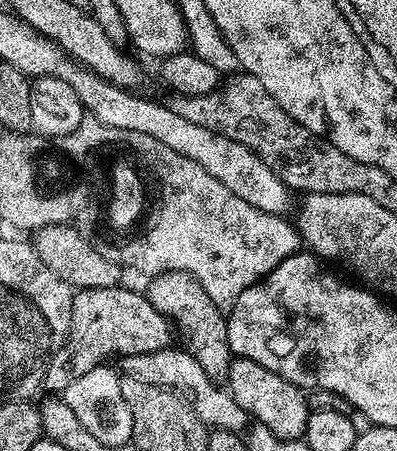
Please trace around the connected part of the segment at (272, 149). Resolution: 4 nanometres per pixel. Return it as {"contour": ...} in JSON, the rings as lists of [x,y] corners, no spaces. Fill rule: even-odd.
{"contour":[[[236,72],[207,94],[171,94],[166,99],[165,105],[173,112],[177,112],[177,116],[185,116],[185,120],[189,120],[192,124],[201,124],[201,128],[209,128],[229,140],[237,140],[237,144],[245,144],[245,148],[253,151],[258,158],[265,159],[277,177],[292,191],[303,194],[355,194],[355,178],[351,178],[351,174],[327,174],[327,166],[315,166],[315,162],[319,162],[319,150],[323,150],[323,154],[331,154],[334,144],[330,142],[327,146],[323,146],[326,138],[315,142],[317,136],[294,122],[276,104],[273,96],[269,96],[269,92],[261,88],[261,80],[257,80],[257,76]]]}

